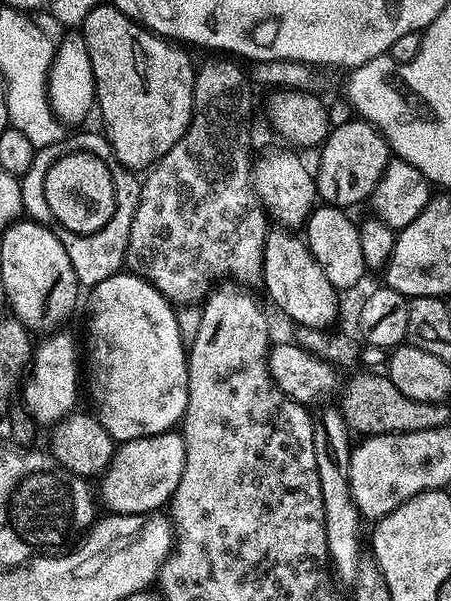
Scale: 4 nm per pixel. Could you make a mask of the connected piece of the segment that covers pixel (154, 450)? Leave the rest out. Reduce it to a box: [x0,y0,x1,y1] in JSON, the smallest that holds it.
[98,431,184,513]

